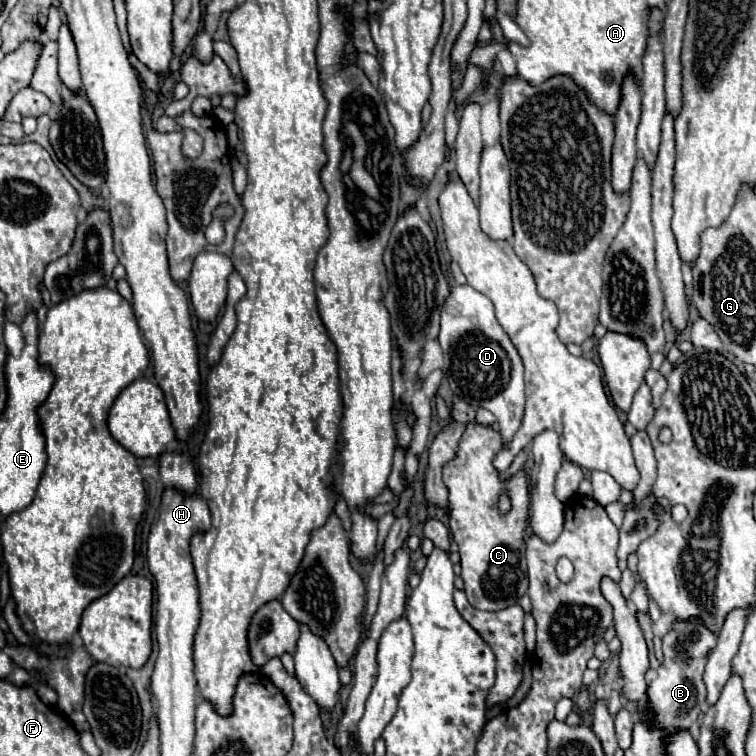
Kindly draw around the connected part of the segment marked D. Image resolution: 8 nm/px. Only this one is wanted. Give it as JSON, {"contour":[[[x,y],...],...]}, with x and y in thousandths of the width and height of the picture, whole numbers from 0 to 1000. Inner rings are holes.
{"contour":[[[599,377],[583,406],[581,454],[589,470],[586,491],[597,517],[615,533],[647,541],[660,557],[665,586],[673,586],[692,554],[692,480],[673,443],[657,427],[649,398],[623,377]]]}

